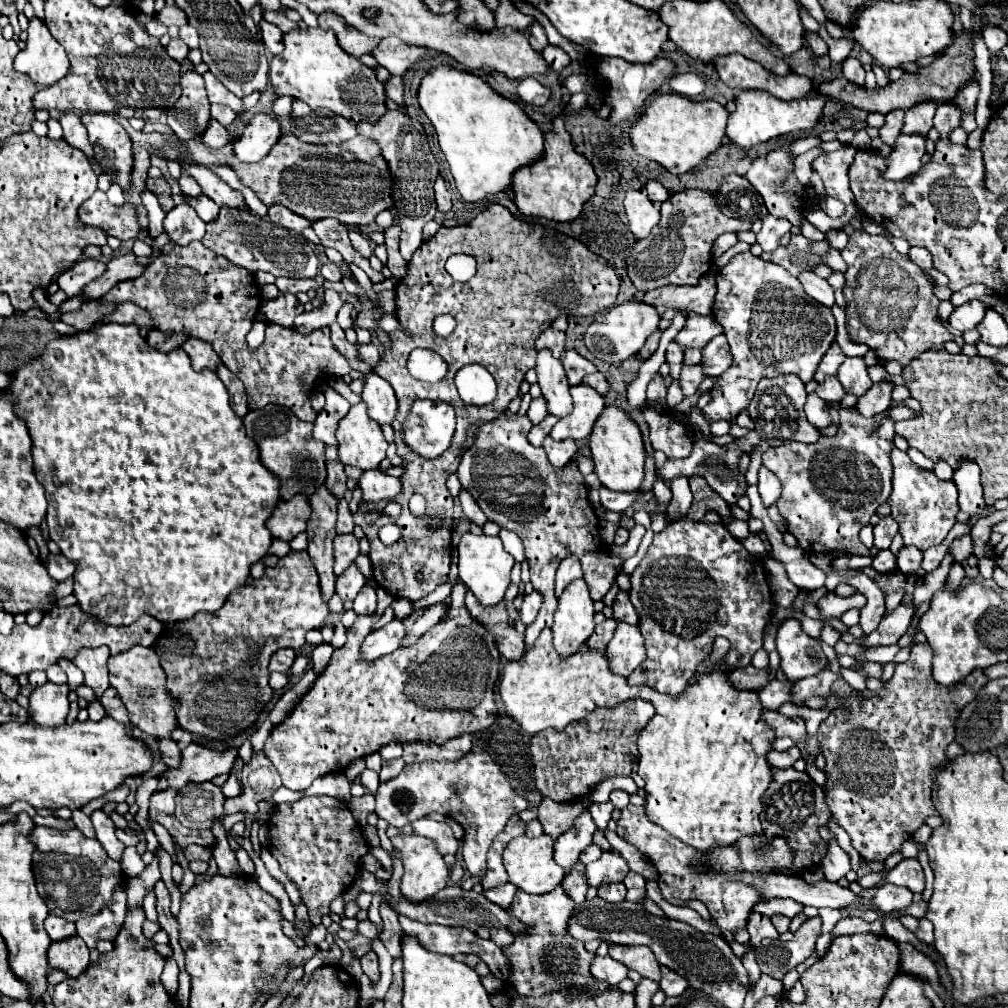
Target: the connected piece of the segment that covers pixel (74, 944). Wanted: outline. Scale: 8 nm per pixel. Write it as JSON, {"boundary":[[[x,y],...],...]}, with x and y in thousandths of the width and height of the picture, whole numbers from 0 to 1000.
{"boundary":[[[79,929],[52,935],[48,940],[48,956],[54,962],[65,964],[69,970],[77,970],[89,956],[87,938]]]}

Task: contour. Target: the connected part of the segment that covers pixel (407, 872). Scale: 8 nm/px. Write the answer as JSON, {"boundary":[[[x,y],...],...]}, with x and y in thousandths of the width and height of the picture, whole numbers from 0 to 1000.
{"boundary":[[[395,829],[389,831],[389,835],[399,845],[401,867],[397,885],[403,893],[417,897],[444,877],[446,863],[429,833],[419,829]]]}

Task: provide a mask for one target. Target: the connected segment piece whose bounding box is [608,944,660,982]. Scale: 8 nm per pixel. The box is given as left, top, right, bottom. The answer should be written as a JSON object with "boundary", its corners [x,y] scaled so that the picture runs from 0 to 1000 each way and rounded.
{"boundary":[[[603,937],[605,938],[605,950],[619,956],[623,962],[631,962],[637,970],[645,970],[649,974],[655,974],[655,956],[649,952],[649,946],[641,938],[615,938],[615,937]]]}

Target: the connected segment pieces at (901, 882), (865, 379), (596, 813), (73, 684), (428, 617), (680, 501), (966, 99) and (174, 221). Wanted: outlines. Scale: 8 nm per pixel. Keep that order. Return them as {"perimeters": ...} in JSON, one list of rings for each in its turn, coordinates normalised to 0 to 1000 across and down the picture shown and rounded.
{"perimeters":[[[[903,851],[903,853],[895,853],[891,859],[887,859],[883,865],[881,865],[881,875],[885,877],[891,877],[891,879],[897,879],[897,881],[903,881],[903,885],[911,885],[915,887],[917,885],[917,865],[915,865],[915,859],[911,853]]],[[[839,355],[831,367],[831,377],[837,383],[839,391],[847,393],[855,393],[855,389],[859,389],[859,385],[865,383],[857,355]]],[[[587,796],[583,804],[585,804],[585,808],[589,812],[589,817],[593,819],[593,823],[599,823],[603,819],[603,815],[605,815],[605,808],[607,808],[609,800],[607,800],[607,796],[597,796],[597,798]]],[[[60,655],[58,661],[65,667],[65,671],[67,671],[67,683],[69,683],[69,685],[75,685],[77,681],[83,679],[83,675],[81,675],[81,667],[79,667],[71,657],[67,657],[67,655]]],[[[431,599],[431,601],[425,601],[423,605],[409,607],[403,613],[403,635],[399,635],[397,641],[403,643],[403,641],[413,639],[417,631],[421,631],[431,619],[435,619],[438,615],[440,607],[442,607],[440,599]]],[[[680,472],[671,473],[666,477],[665,485],[668,494],[662,511],[666,516],[672,516],[681,512],[688,497],[683,474]]],[[[962,79],[952,91],[950,95],[944,99],[944,103],[952,105],[956,113],[960,111],[966,111],[968,109],[968,95],[970,95],[970,81],[968,79]]],[[[179,202],[173,208],[169,208],[163,216],[163,230],[167,232],[167,238],[171,238],[177,244],[185,244],[192,238],[200,238],[204,222],[196,216],[194,208],[187,202]]]]}

